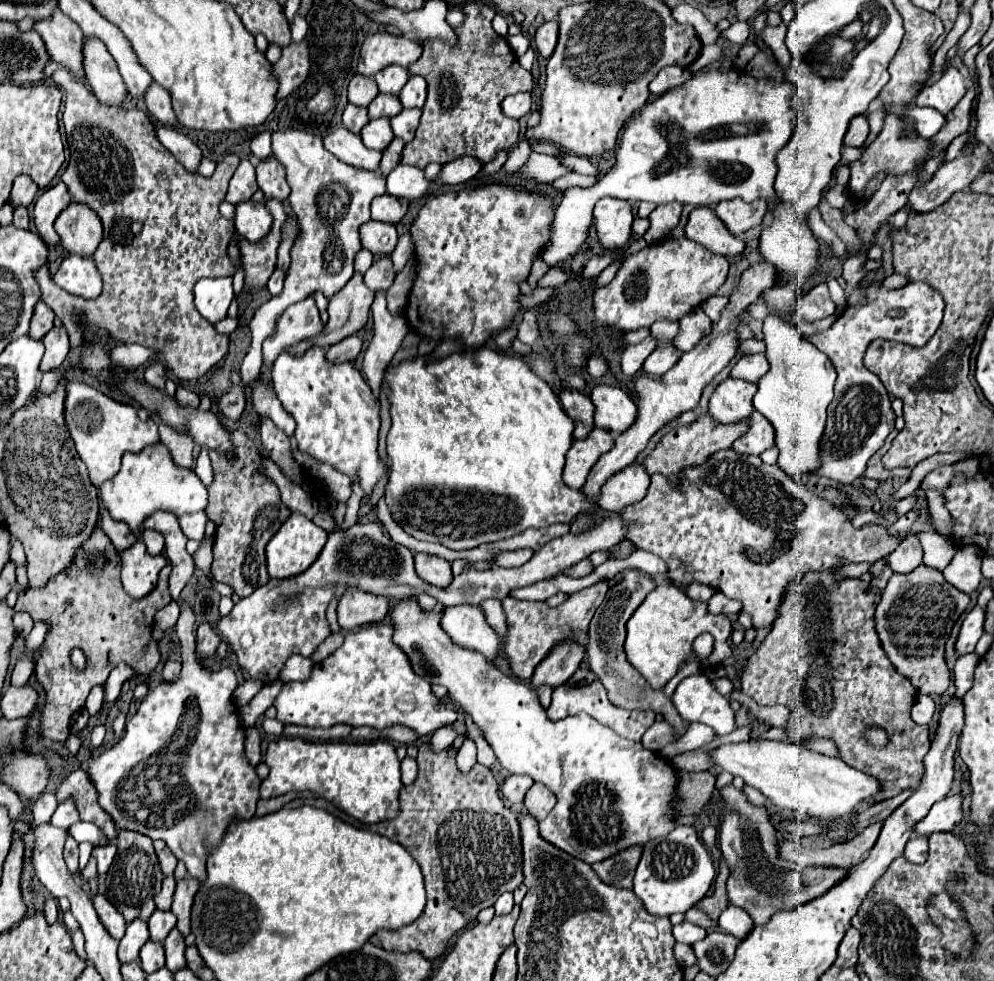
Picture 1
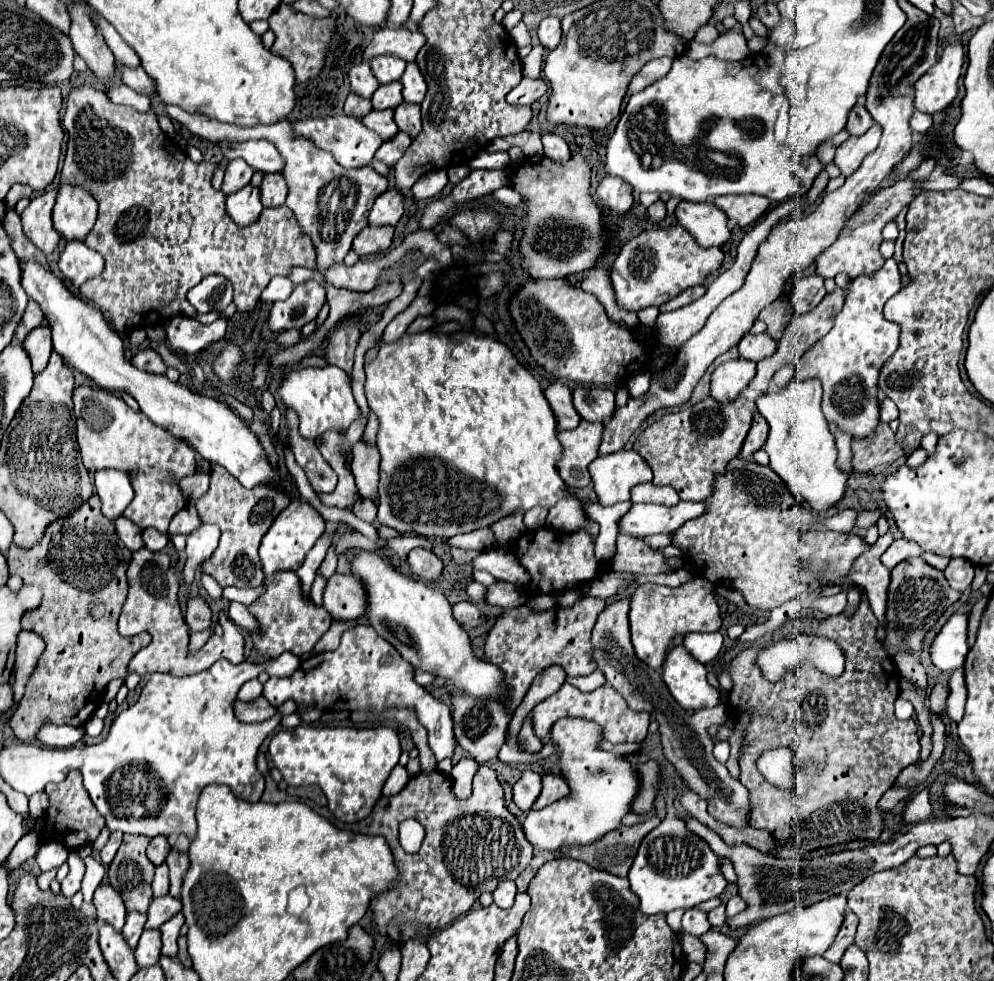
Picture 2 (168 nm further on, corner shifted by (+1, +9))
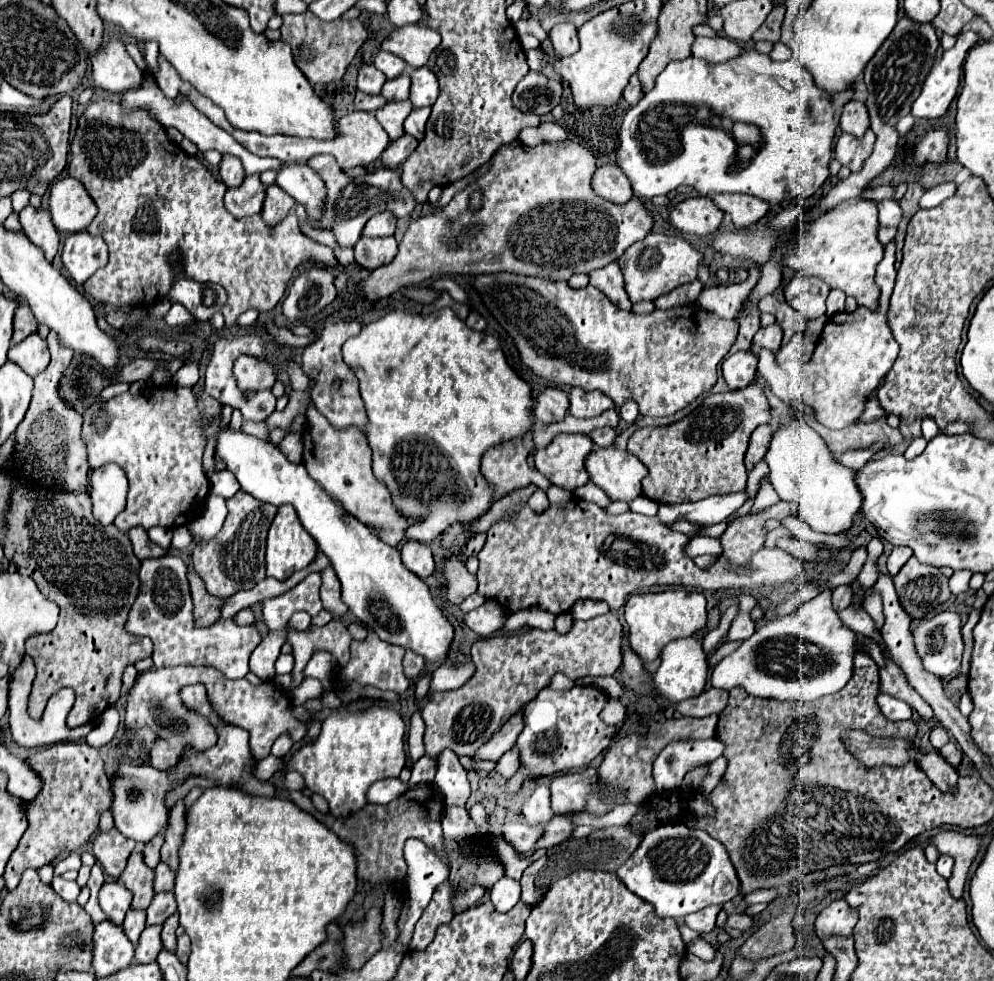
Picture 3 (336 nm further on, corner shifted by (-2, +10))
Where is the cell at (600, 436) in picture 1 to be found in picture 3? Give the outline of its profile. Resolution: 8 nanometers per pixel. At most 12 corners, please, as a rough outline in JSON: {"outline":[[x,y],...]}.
{"outline":[[560,433],[534,453],[552,485],[574,491],[588,483],[588,435]]}

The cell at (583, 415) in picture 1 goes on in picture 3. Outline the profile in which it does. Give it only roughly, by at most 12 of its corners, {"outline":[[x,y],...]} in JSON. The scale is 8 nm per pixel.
{"outline":[[548,387],[536,397],[538,423],[562,421],[568,395]]}

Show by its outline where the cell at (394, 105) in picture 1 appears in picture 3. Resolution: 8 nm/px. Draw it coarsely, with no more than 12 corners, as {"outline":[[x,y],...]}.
{"outline":[[410,73],[388,79],[382,87],[386,101],[408,99]]}

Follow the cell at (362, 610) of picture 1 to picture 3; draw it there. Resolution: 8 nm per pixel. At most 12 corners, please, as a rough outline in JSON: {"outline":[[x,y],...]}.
{"outline":[[334,569],[320,571],[320,599],[326,611],[342,617],[348,609],[340,599]]}

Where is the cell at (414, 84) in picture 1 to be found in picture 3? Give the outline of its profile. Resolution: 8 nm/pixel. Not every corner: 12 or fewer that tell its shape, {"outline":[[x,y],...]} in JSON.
{"outline":[[428,67],[412,71],[410,101],[414,107],[434,105],[438,79]]}

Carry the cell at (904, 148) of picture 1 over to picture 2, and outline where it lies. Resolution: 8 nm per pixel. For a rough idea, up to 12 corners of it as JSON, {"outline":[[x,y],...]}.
{"outline":[[879,124],[837,148],[833,164],[853,174],[879,146]]}

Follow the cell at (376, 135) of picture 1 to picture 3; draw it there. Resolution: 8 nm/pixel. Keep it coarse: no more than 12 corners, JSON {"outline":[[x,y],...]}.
{"outline":[[410,101],[386,103],[376,119],[390,141],[404,135]]}

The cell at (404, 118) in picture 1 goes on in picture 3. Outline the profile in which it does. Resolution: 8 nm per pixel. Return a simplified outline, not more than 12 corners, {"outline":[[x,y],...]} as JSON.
{"outline":[[430,107],[414,109],[404,121],[406,133],[422,141]]}

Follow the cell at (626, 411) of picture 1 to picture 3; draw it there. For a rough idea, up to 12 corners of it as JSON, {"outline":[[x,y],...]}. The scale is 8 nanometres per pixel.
{"outline":[[572,389],[568,413],[576,419],[596,417],[614,407],[596,391]]}

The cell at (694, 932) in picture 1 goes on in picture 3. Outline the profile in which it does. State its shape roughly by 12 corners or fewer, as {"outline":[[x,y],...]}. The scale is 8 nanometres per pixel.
{"outline":[[710,905],[686,917],[686,925],[700,935],[716,925],[722,905]]}

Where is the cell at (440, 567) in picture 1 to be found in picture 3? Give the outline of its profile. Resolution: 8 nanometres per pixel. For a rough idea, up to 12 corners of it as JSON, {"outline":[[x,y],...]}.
{"outline":[[406,541],[400,547],[404,565],[426,579],[434,573],[426,543]]}

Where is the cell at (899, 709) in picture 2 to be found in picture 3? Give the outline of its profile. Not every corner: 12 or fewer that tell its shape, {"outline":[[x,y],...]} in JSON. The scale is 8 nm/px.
{"outline":[[878,693],[878,707],[888,721],[912,717],[910,705]]}

